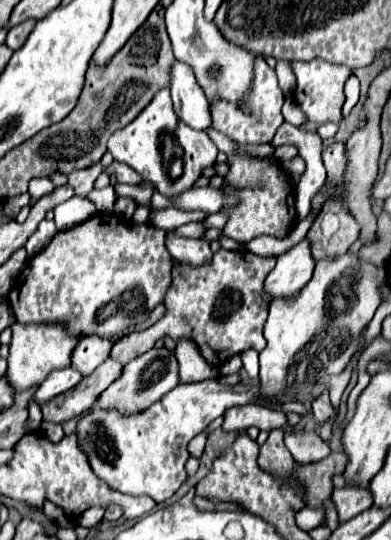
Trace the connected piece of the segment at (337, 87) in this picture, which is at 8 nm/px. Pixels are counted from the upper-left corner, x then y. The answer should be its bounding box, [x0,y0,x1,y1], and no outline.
[291,60,351,132]

